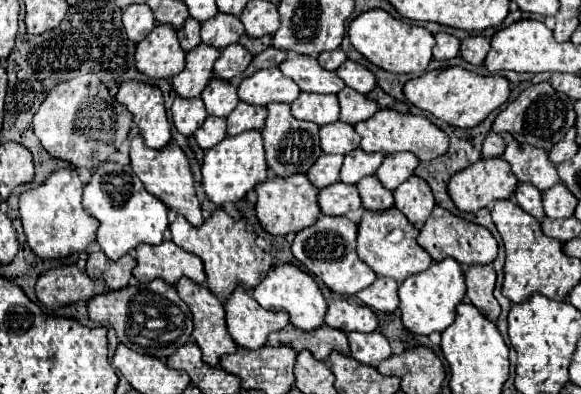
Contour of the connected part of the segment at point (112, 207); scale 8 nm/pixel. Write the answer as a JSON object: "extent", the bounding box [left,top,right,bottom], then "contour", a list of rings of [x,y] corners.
{"extent":[82,169,168,261],"contour":[[[130,169],[102,175],[96,175],[94,171],[90,183],[86,183],[84,187],[82,205],[90,215],[94,215],[100,221],[96,241],[100,249],[114,261],[140,243],[158,245],[164,241],[164,231],[168,227],[168,209],[166,205],[162,205],[162,201],[158,201],[158,197],[146,193],[146,187]]]}

